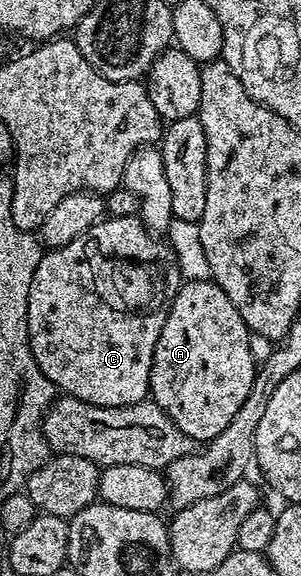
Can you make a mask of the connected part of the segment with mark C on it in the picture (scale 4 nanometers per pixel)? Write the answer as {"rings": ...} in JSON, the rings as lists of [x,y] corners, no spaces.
{"rings":[[[138,215],[129,217],[104,218],[91,228],[86,228],[73,242],[65,242],[65,246],[44,251],[39,259],[37,270],[33,270],[33,282],[29,282],[29,306],[27,307],[27,333],[29,346],[41,374],[45,374],[48,385],[56,384],[60,393],[77,398],[93,406],[116,408],[129,406],[148,399],[151,391],[151,367],[153,354],[157,346],[157,338],[161,338],[161,326],[165,326],[165,318],[171,309],[171,300],[179,292],[181,273],[175,262],[175,252],[170,244],[164,242],[156,233],[144,226]]]}

